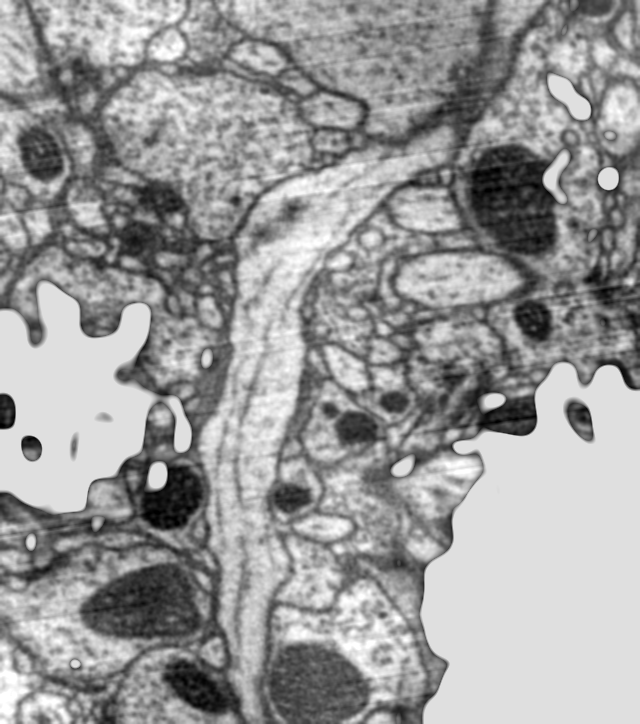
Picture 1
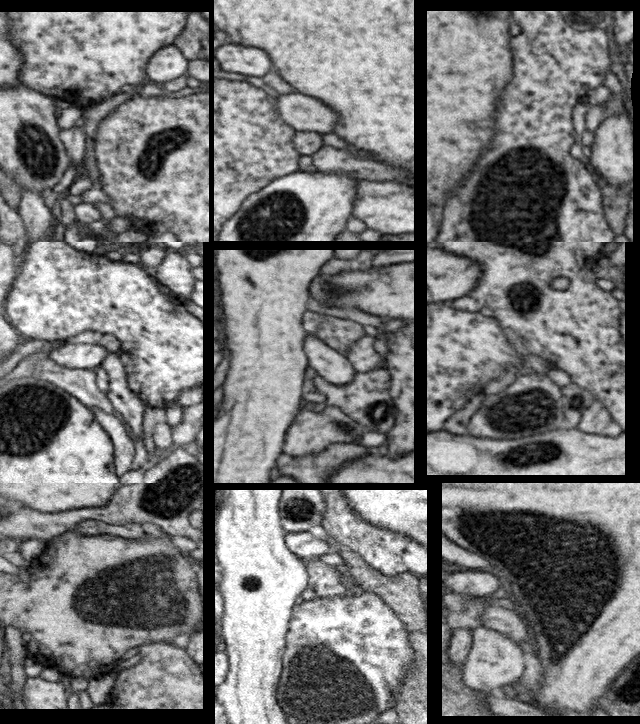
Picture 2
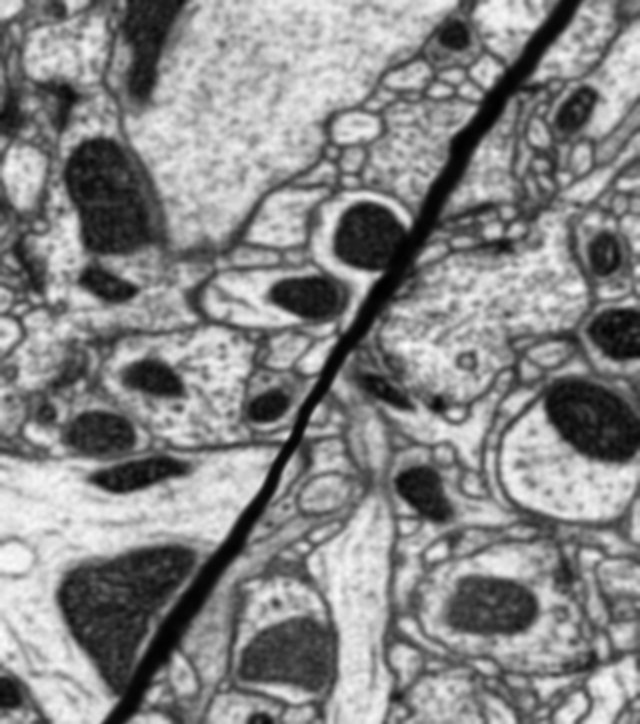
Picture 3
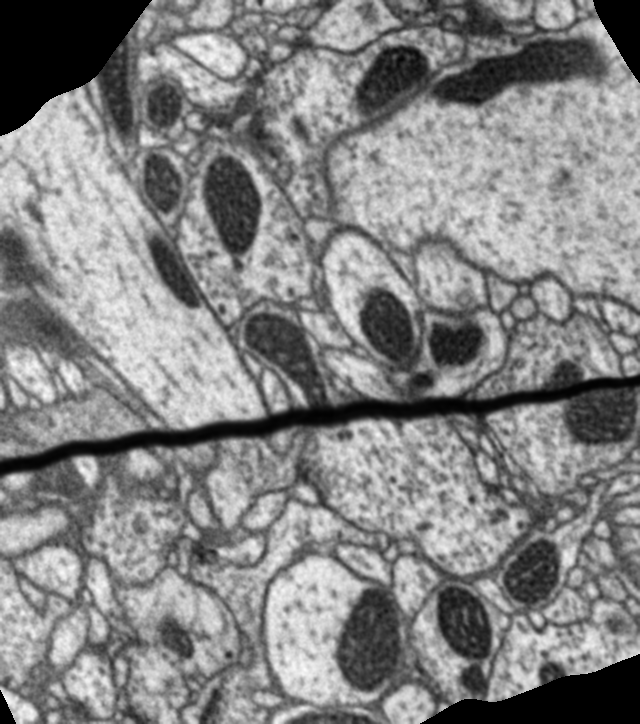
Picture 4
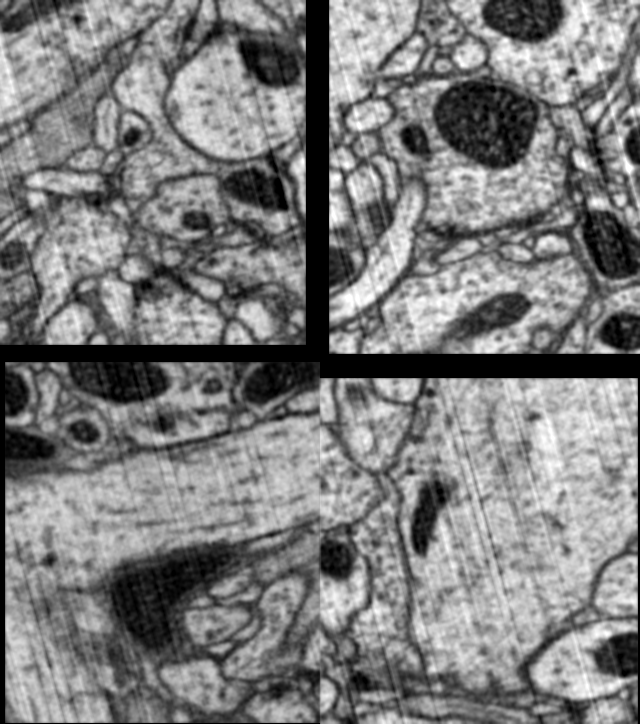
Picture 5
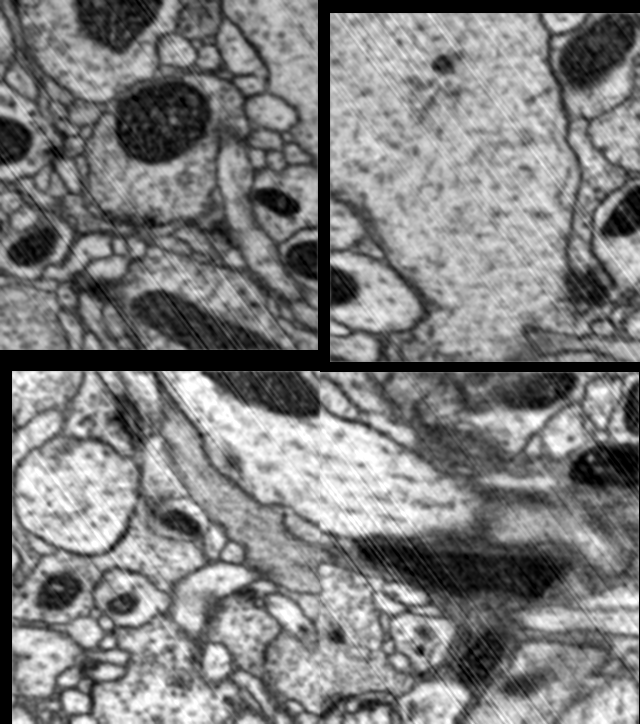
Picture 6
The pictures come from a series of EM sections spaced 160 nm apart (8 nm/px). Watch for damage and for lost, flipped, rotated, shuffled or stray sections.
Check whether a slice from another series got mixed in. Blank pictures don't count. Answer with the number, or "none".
none

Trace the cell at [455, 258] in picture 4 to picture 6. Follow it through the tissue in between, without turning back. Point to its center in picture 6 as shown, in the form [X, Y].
[299, 198]

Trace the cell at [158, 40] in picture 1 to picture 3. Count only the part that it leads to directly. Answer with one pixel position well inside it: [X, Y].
[489, 76]

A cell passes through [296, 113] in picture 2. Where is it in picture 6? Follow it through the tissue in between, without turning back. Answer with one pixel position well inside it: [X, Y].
[265, 111]

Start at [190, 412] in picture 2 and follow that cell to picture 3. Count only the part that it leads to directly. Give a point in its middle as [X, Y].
[407, 416]

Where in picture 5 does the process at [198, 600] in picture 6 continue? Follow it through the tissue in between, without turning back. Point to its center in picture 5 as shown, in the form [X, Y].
[58, 182]

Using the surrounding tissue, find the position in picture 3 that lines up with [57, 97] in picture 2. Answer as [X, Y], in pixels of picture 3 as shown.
[554, 70]

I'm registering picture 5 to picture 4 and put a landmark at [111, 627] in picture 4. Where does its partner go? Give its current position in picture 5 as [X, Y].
[151, 284]

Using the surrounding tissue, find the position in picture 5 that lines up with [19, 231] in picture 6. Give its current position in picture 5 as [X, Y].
[625, 236]

